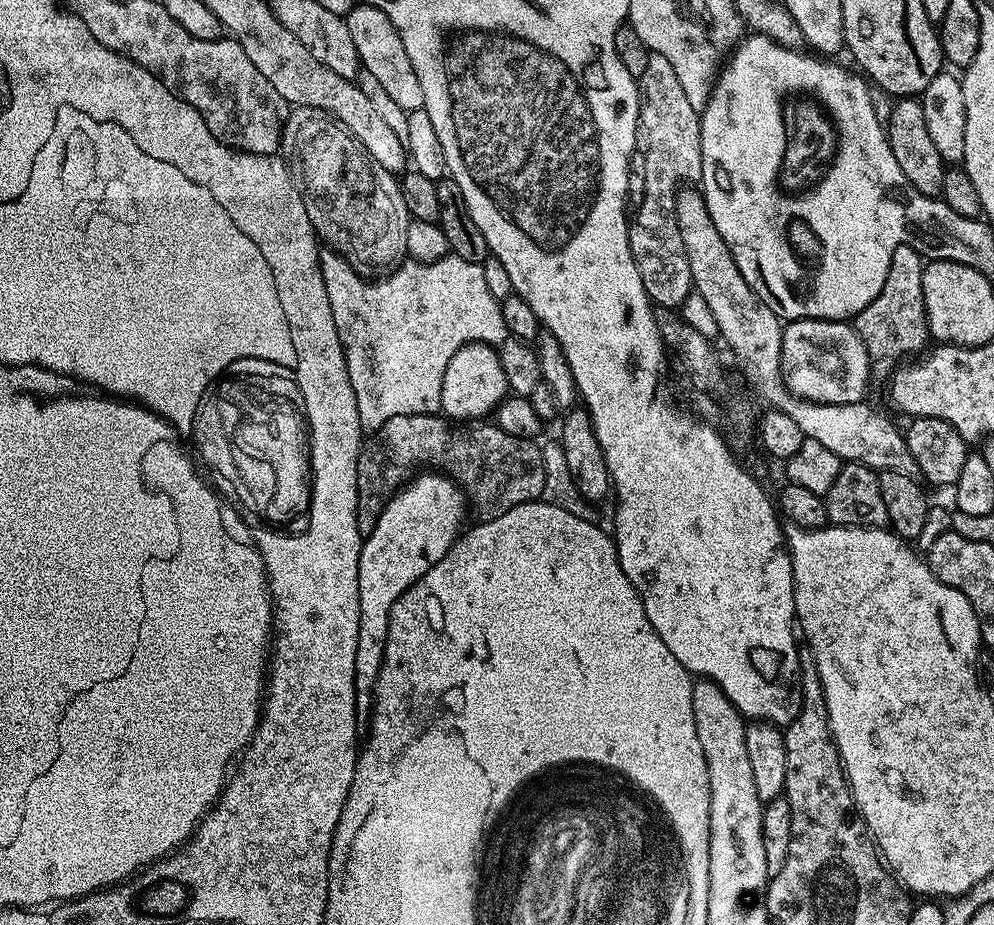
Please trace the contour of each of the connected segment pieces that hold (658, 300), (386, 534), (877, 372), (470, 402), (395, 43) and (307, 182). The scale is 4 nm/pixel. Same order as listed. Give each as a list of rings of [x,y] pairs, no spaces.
[[[657,52],[649,55],[645,72],[638,77],[640,126],[638,140],[646,158],[646,194],[628,226],[630,250],[642,274],[642,286],[657,308],[679,309],[693,289],[689,259],[676,221],[676,196],[687,180],[699,181],[702,174],[700,113],[690,106],[674,66]]]
[[[424,470],[413,475],[384,505],[374,530],[363,537],[358,558],[358,650],[354,654],[357,725],[367,725],[370,720],[392,603],[421,580],[430,566],[446,558],[465,531],[464,511],[467,513],[469,508],[463,487],[451,476],[439,470]]]
[[[902,245],[893,249],[890,270],[886,270],[886,282],[882,285],[882,290],[878,290],[878,298],[874,298],[874,302],[870,302],[866,310],[854,317],[854,327],[866,346],[873,377],[891,377],[901,361],[913,354],[923,353],[929,347],[926,306],[922,298],[924,266],[925,261],[910,246]]]
[[[467,344],[454,354],[442,378],[440,412],[452,422],[480,422],[487,412],[495,413],[509,395],[500,353],[491,344]]]
[[[367,2],[357,3],[356,7],[348,12],[347,17],[350,38],[354,38],[354,47],[358,49],[361,69],[370,74],[386,90],[398,106],[402,106],[405,114],[424,107],[422,82],[418,82],[418,74],[414,74],[414,65],[406,55],[406,46],[402,46],[402,38],[398,30],[394,30],[394,22],[382,10],[370,6]]]
[[[293,107],[284,121],[282,152],[288,170],[300,189],[300,196],[306,202],[306,214],[310,214],[317,237],[331,251],[337,252],[358,275],[383,278],[408,256],[407,226],[410,217],[402,198],[399,179],[378,166],[378,162],[374,162],[372,155],[348,133],[339,120],[317,108]]]

